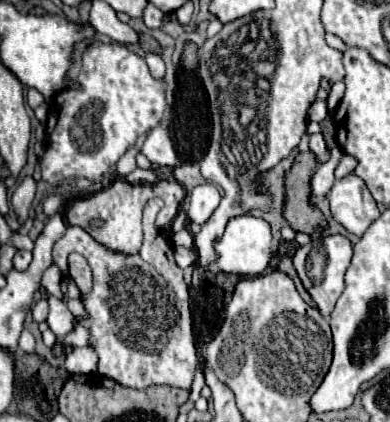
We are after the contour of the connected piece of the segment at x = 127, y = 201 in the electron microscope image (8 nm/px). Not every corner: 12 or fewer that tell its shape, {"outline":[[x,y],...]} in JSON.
{"outline":[[179,183],[111,187],[73,199],[67,223],[119,253],[141,247],[151,197],[177,215]]}

